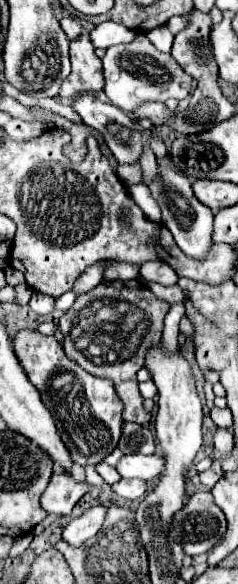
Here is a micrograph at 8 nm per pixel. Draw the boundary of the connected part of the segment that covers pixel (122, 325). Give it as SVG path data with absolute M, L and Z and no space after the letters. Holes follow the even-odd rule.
M103 280L101 284L97 284L93 290L89 290L87 294L81 294L77 296L75 304L61 316L59 320L59 330L63 332L65 336L65 342L63 342L63 350L65 354L75 360L81 368L85 368L89 374L93 376L99 376L99 378L111 378L115 382L115 388L117 388L117 394L123 398L123 404L125 404L125 412L123 412L123 418L127 422L137 422L137 424L143 424L143 422L149 422L151 420L151 412L145 410L143 406L143 396L139 390L133 390L137 386L137 370L141 370L145 366L145 352L151 344L157 344L161 340L161 330L163 330L163 318L165 318L165 310L169 308L169 304L165 300L159 300L143 282L139 280L131 280L129 284L125 282L107 282ZM133 324L151 324L143 344L137 348L135 356L133 356Z

